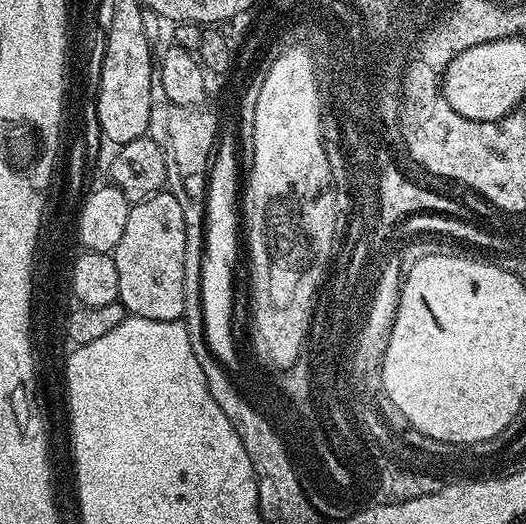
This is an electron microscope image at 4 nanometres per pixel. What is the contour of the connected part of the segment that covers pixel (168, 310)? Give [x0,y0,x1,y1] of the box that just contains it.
[113,192,188,321]

